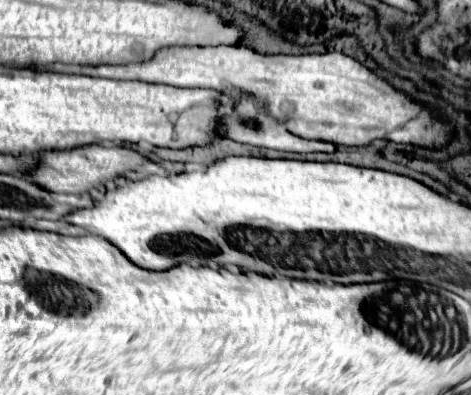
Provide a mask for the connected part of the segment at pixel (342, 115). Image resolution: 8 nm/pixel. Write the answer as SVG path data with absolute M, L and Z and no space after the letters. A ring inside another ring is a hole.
M168 46L144 62L118 66L46 64L16 66L36 72L84 74L114 80L158 82L176 88L208 88L230 96L232 106L222 106L216 132L224 138L258 146L288 150L282 130L308 140L326 140L344 146L364 146L376 138L416 146L444 146L450 138L446 122L434 120L428 108L414 104L388 82L340 52L308 56L264 56L244 46Z

